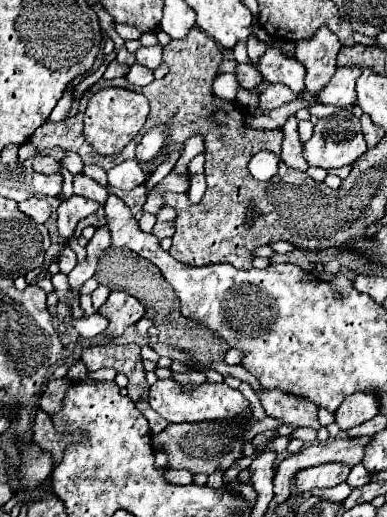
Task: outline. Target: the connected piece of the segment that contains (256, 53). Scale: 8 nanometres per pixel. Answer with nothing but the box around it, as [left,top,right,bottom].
[248,37,266,69]

